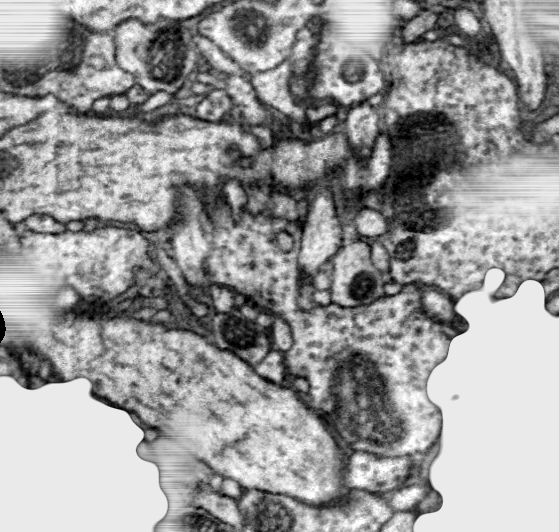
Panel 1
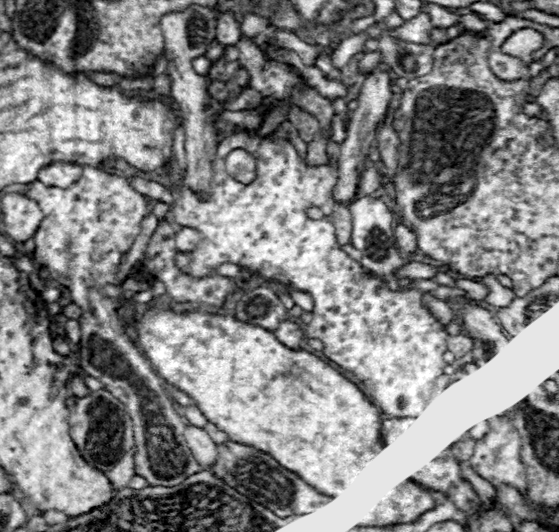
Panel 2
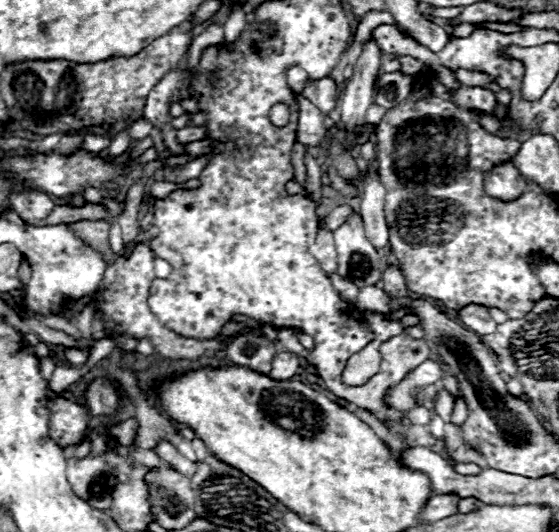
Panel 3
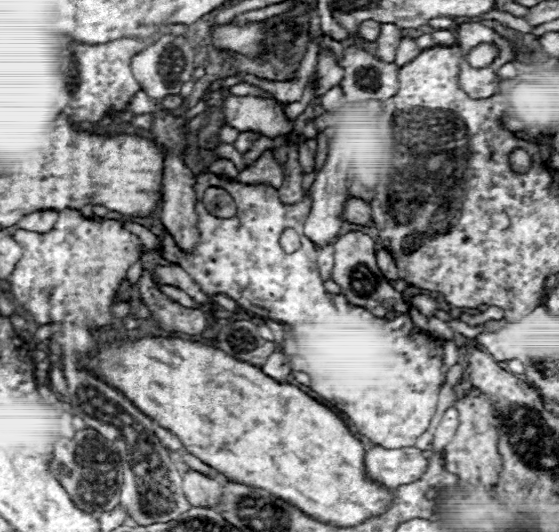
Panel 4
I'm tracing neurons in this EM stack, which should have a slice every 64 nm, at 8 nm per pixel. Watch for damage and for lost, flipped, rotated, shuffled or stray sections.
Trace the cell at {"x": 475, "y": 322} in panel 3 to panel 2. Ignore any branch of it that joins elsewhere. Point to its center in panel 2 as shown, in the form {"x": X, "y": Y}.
{"x": 499, "y": 297}

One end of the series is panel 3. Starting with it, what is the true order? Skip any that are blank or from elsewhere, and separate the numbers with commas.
3, 2, 4, 1

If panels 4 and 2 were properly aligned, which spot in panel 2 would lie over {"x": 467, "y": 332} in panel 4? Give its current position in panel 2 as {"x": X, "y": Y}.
{"x": 476, "y": 302}

